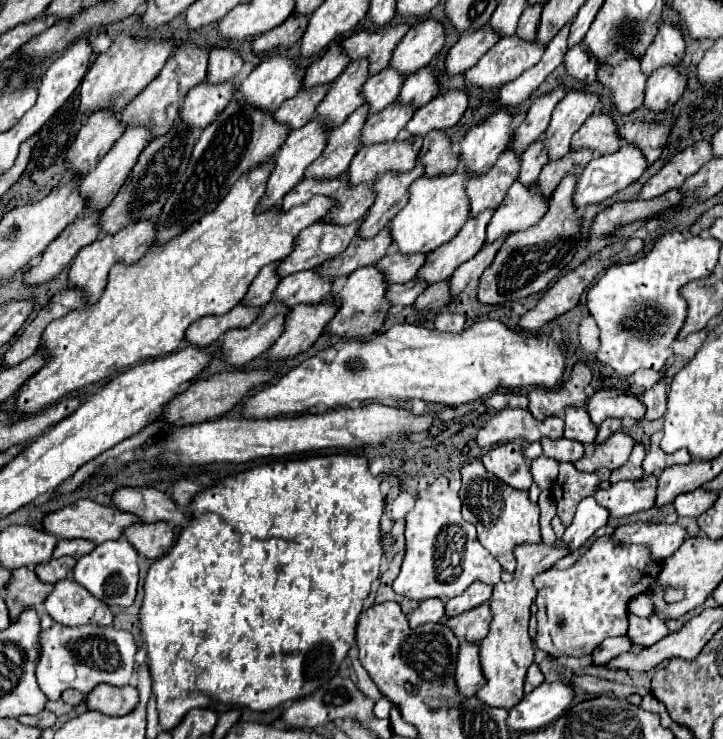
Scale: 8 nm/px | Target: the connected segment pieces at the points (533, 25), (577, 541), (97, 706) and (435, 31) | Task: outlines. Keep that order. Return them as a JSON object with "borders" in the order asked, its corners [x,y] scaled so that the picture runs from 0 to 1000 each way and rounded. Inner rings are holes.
{"borders":[[[[728,8],[728,14],[719,22],[719,30],[716,30],[716,41],[714,41],[716,51],[722,51],[728,57],[736,57],[741,51],[747,16],[750,16],[750,8]]],[[[819,671],[808,674],[799,682],[797,698],[791,704],[791,709],[783,714],[780,725],[777,725],[777,736],[786,739],[788,747],[799,744],[802,739],[808,739],[813,733],[813,728],[833,712],[838,712],[841,706],[841,690],[833,687]]],[[[133,928],[116,953],[122,961],[136,961],[149,969],[172,969],[191,953],[191,934],[185,928]]],[[[586,27],[570,35],[553,60],[545,65],[539,89],[556,103],[567,103],[586,92],[614,62],[614,35],[603,27]]]]}

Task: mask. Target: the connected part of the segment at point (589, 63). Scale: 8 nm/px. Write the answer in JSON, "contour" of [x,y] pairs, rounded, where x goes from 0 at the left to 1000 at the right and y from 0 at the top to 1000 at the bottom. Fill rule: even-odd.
{"contour":[[[802,57],[799,62],[788,65],[780,76],[780,89],[783,89],[783,100],[799,111],[808,114],[819,114],[824,108],[824,92],[827,92],[827,81],[813,70],[811,60]]]}

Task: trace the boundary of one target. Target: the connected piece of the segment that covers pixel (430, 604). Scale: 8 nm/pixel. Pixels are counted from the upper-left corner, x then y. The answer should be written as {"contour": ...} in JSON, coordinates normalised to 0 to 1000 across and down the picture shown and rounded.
{"contour":[[[595,809],[578,817],[578,823],[567,831],[567,847],[578,850],[589,842],[609,842],[614,836],[614,815],[609,809]]]}

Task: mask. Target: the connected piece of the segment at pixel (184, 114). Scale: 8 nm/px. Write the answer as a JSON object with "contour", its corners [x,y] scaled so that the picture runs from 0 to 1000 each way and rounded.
{"contour":[[[321,111],[274,114],[254,133],[254,141],[249,149],[249,165],[254,165],[254,171],[263,171],[263,173],[290,171],[299,162],[299,157],[307,154],[313,141],[321,135],[324,122],[326,119]]]}

